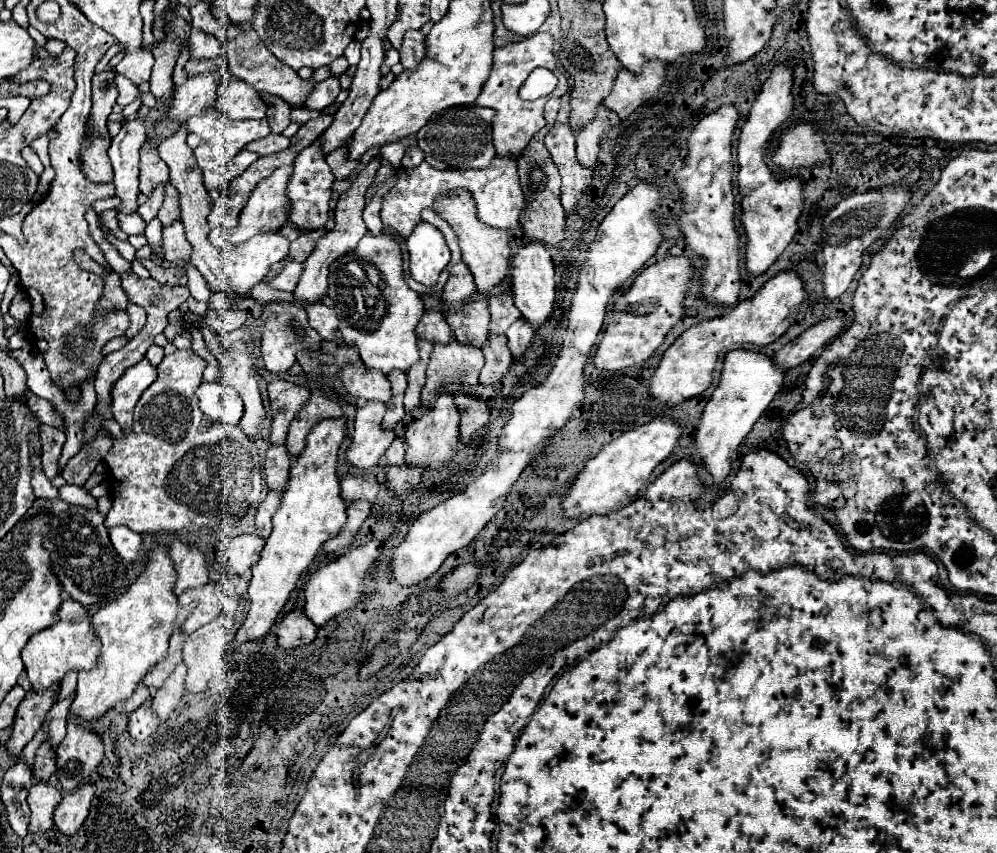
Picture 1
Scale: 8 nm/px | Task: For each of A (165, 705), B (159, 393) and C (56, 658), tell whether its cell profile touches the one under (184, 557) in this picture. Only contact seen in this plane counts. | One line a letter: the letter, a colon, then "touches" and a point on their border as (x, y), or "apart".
A: apart
B: touches (183, 538)
C: apart

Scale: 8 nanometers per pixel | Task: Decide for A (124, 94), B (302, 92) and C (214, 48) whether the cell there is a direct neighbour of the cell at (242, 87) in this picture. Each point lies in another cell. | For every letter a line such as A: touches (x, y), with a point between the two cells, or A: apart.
A: apart
B: touches (245, 82)
C: apart

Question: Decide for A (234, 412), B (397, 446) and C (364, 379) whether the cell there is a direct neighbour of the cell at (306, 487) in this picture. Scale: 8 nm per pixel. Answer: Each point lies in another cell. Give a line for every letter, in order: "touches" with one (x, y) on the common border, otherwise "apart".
A: apart
B: apart
C: apart

